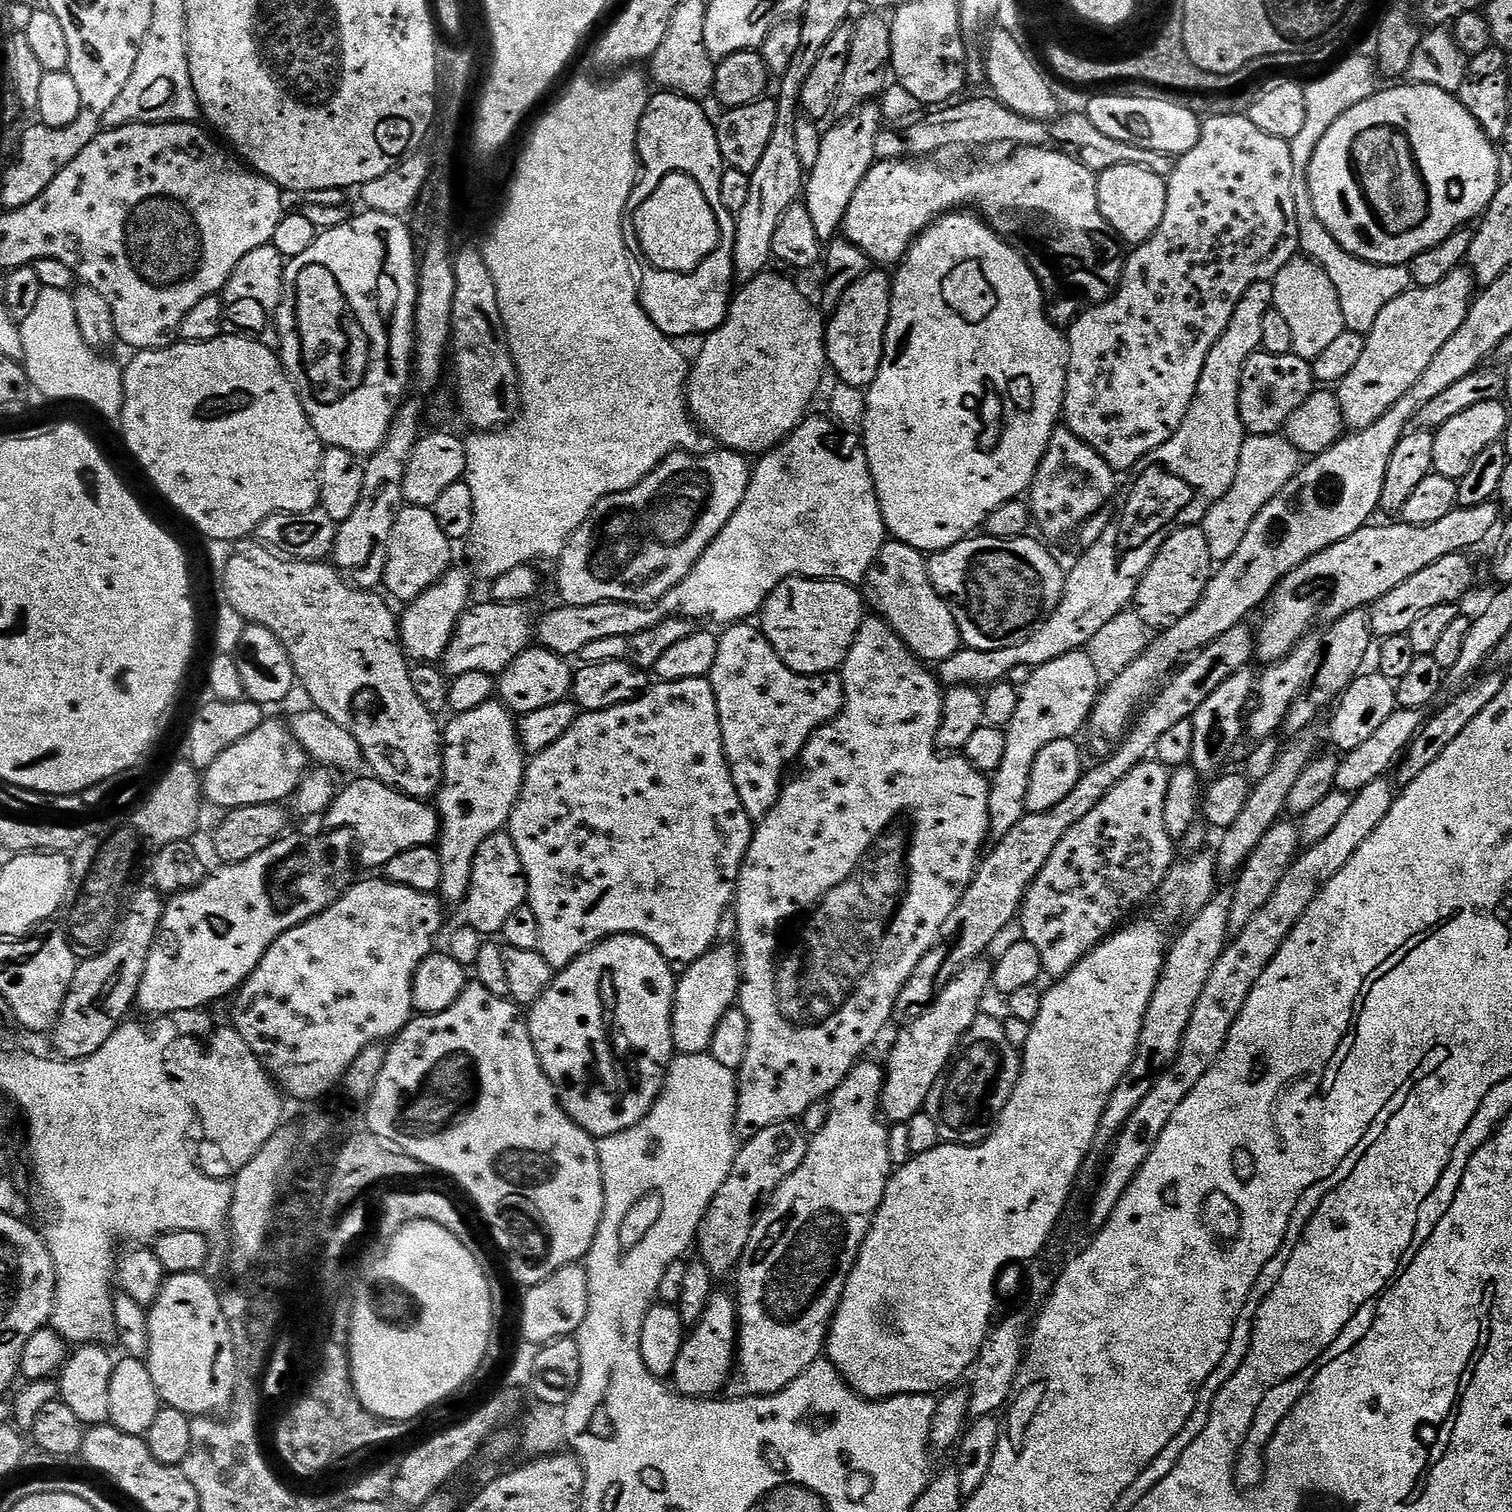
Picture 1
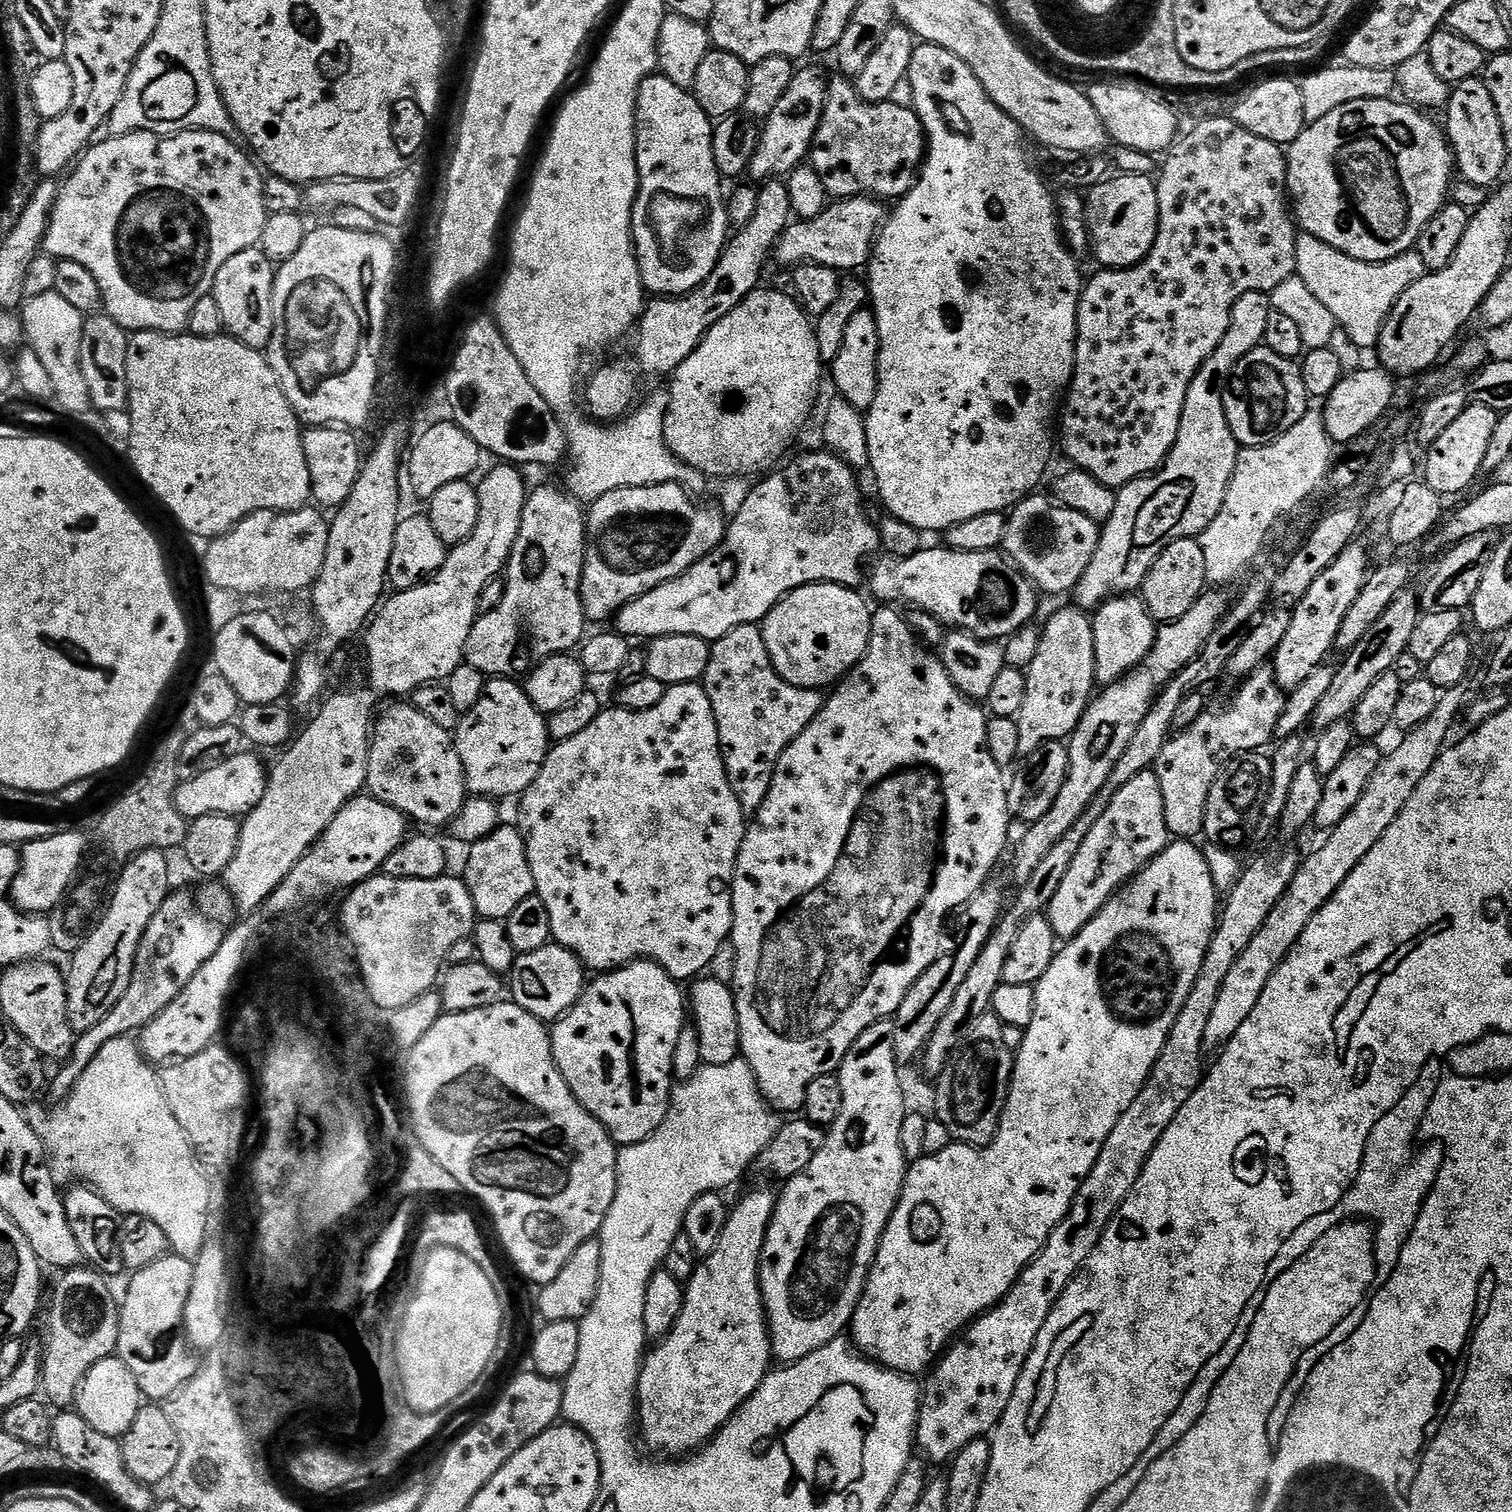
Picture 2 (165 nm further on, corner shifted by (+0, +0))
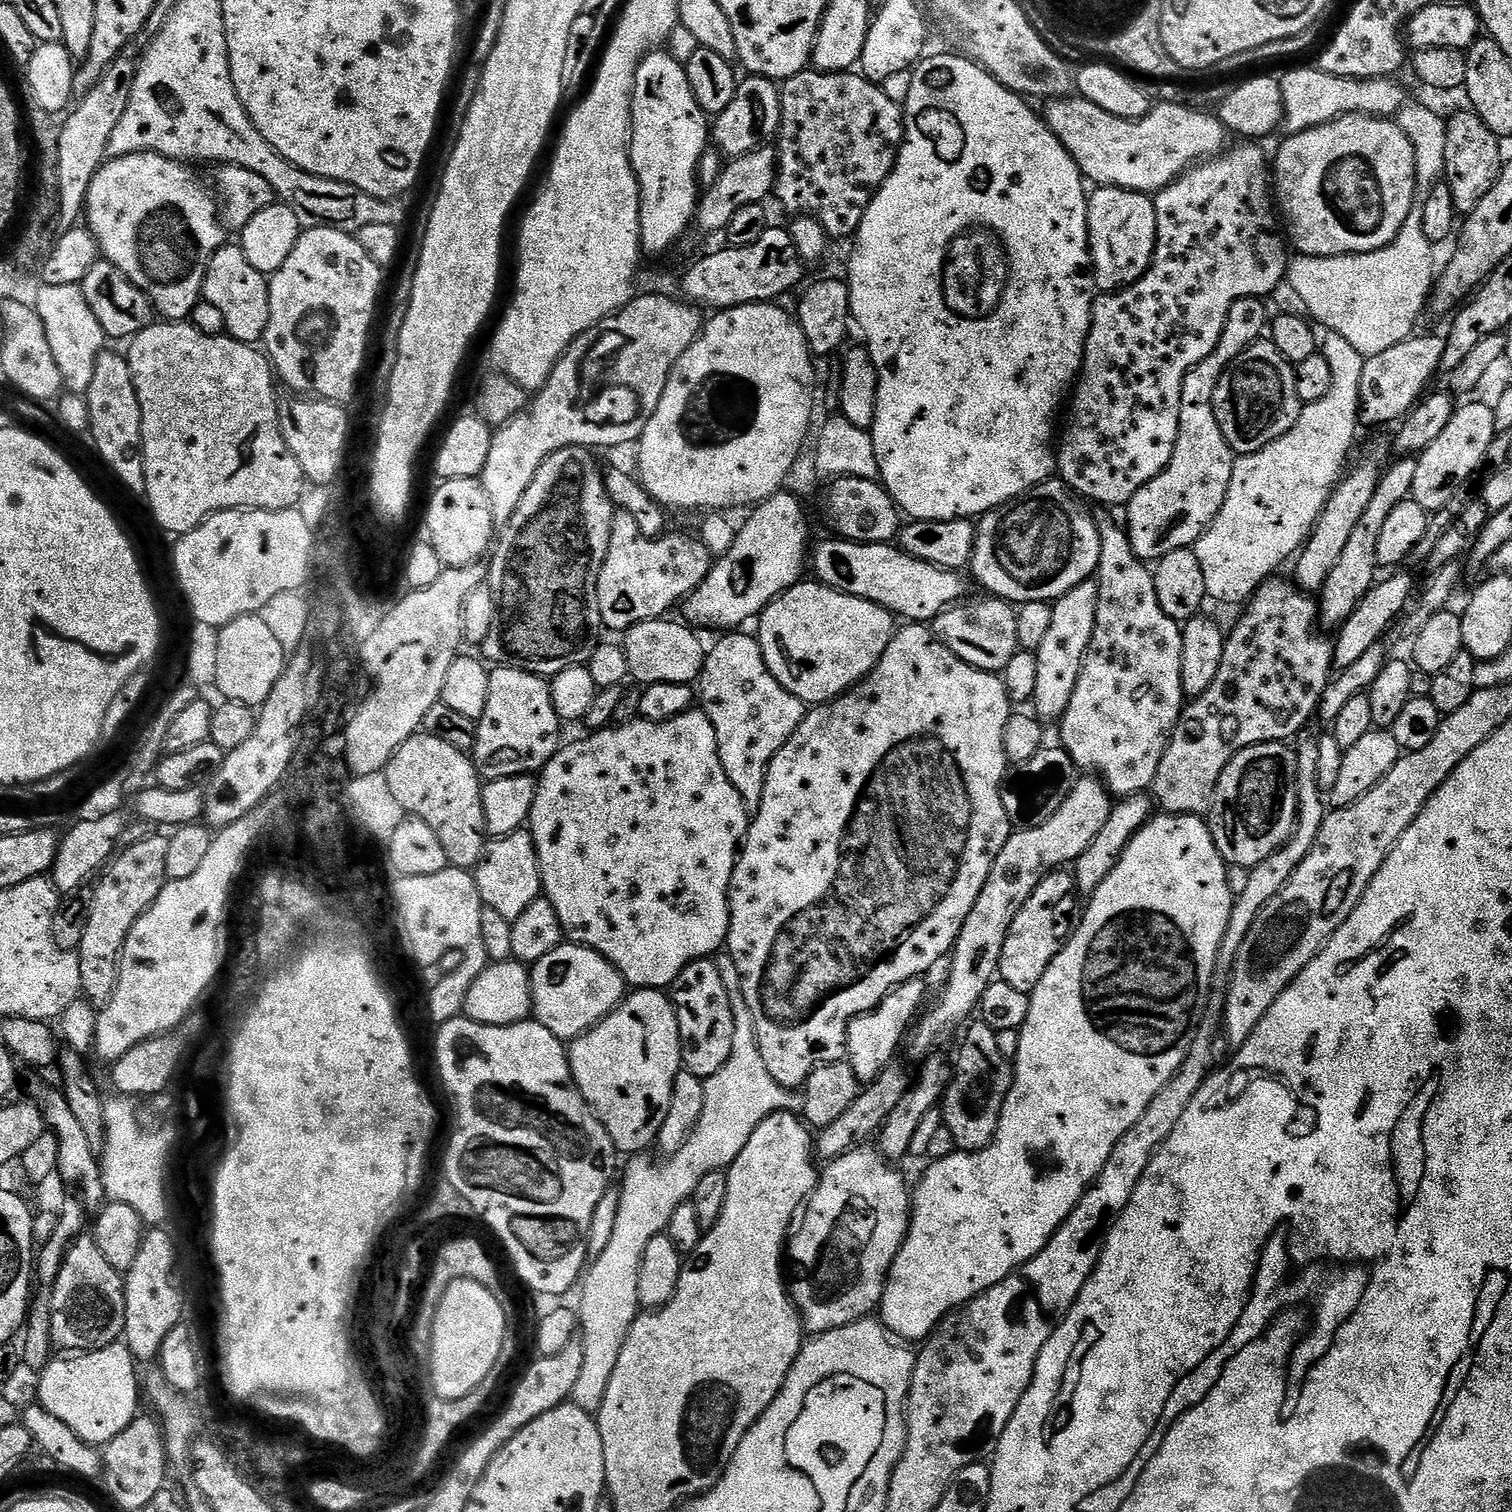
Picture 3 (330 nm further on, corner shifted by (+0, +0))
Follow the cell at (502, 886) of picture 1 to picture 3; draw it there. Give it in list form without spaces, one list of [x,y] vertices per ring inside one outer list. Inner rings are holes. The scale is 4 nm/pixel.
[[[521,830],[489,839],[475,866],[474,875],[481,905],[502,914],[502,918],[517,920],[526,911],[526,906],[530,906],[530,902],[539,900],[542,896],[540,863],[536,857],[531,831]]]

